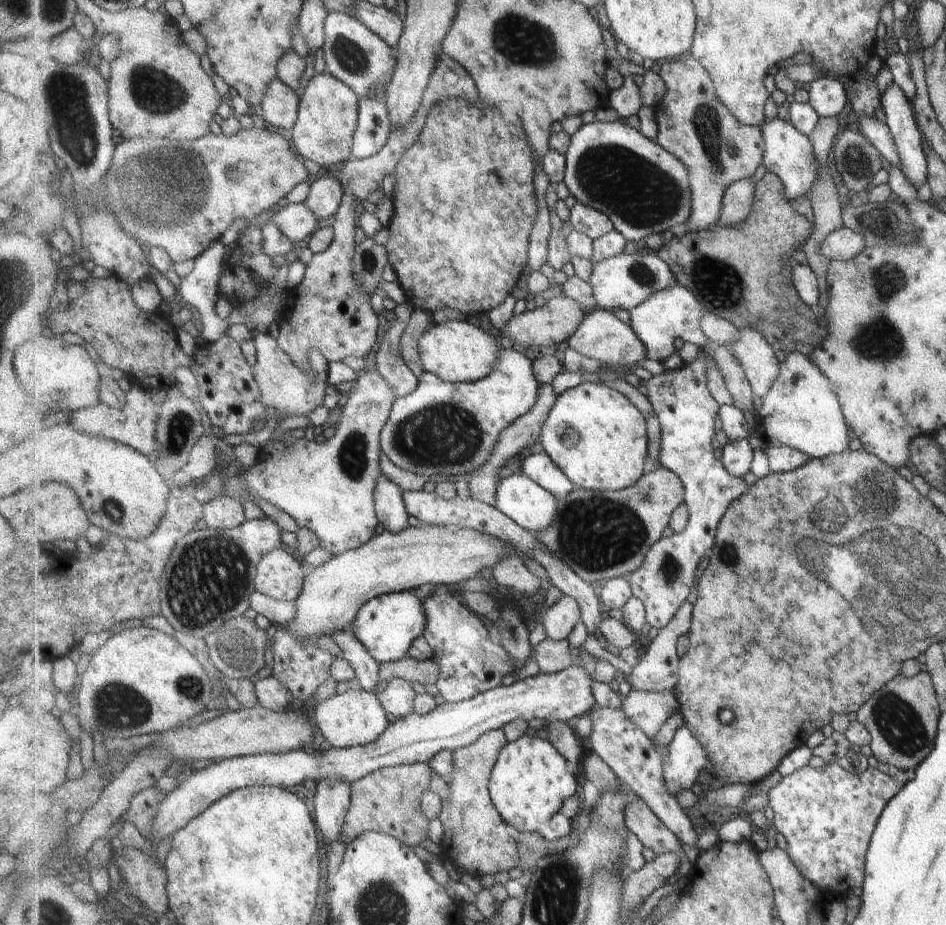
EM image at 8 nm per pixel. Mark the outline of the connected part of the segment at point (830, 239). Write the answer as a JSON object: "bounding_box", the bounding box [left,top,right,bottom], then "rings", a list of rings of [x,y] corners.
{"bounding_box":[820,227,865,261],"rings":[[[845,227],[830,232],[822,241],[820,253],[828,261],[848,261],[865,246],[864,237]]]}

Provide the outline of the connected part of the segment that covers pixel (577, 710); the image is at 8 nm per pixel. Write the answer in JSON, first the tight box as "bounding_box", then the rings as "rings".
{"bounding_box":[149,662,596,846],"rings":[[[576,662],[560,673],[539,672],[533,677],[516,680],[511,686],[488,690],[472,699],[460,703],[445,703],[426,715],[411,713],[391,723],[380,739],[368,745],[340,749],[332,747],[324,754],[318,751],[309,754],[305,749],[291,751],[282,755],[264,754],[248,757],[235,757],[212,764],[206,769],[193,771],[187,780],[180,782],[179,787],[170,792],[160,804],[154,817],[152,829],[154,834],[149,839],[153,846],[161,840],[175,836],[177,831],[185,828],[191,821],[207,811],[213,803],[227,796],[230,792],[257,785],[273,785],[291,788],[305,780],[317,783],[326,778],[342,778],[355,782],[376,770],[415,763],[429,763],[440,752],[471,746],[489,731],[503,729],[516,720],[531,722],[533,718],[554,723],[566,722],[577,716],[588,715],[596,702],[593,694],[592,676]]]}

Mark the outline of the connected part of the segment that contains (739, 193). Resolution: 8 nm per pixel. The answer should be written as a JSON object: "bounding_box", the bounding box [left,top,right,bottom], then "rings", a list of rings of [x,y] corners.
{"bounding_box":[711,179,757,228],"rings":[[[743,179],[732,184],[723,196],[724,210],[721,211],[720,220],[715,226],[711,226],[711,228],[717,228],[717,226],[735,226],[744,223],[747,217],[752,213],[756,186],[757,183],[754,183],[753,179]]]}

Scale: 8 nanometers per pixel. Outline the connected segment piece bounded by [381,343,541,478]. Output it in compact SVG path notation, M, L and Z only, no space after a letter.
M506 343L500 350L495 370L488 377L474 383L455 384L443 380L434 372L424 370L418 376L413 392L400 396L393 405L390 420L381 435L382 450L399 468L415 474L425 474L429 478L437 474L472 473L492 457L505 429L536 406L540 386L534 361L529 360L519 347Z

